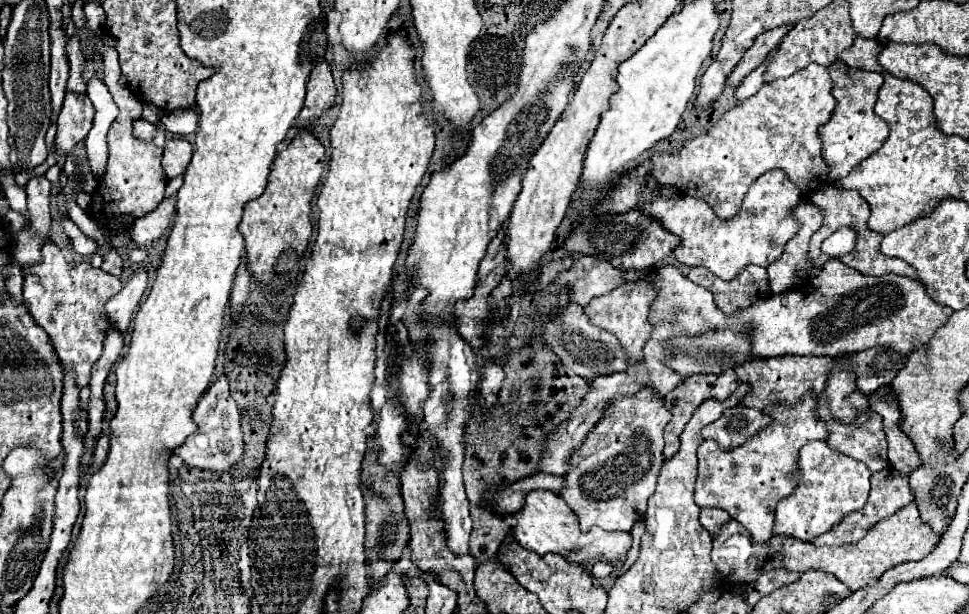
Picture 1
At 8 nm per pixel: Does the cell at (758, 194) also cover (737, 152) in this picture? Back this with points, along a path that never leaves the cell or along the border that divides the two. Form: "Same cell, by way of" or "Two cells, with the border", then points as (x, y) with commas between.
Two cells, with the border (727, 219), (733, 218), (741, 210), (742, 202), (750, 186), (762, 174), (770, 170), (783, 170), (788, 175), (788, 178), (797, 185)

